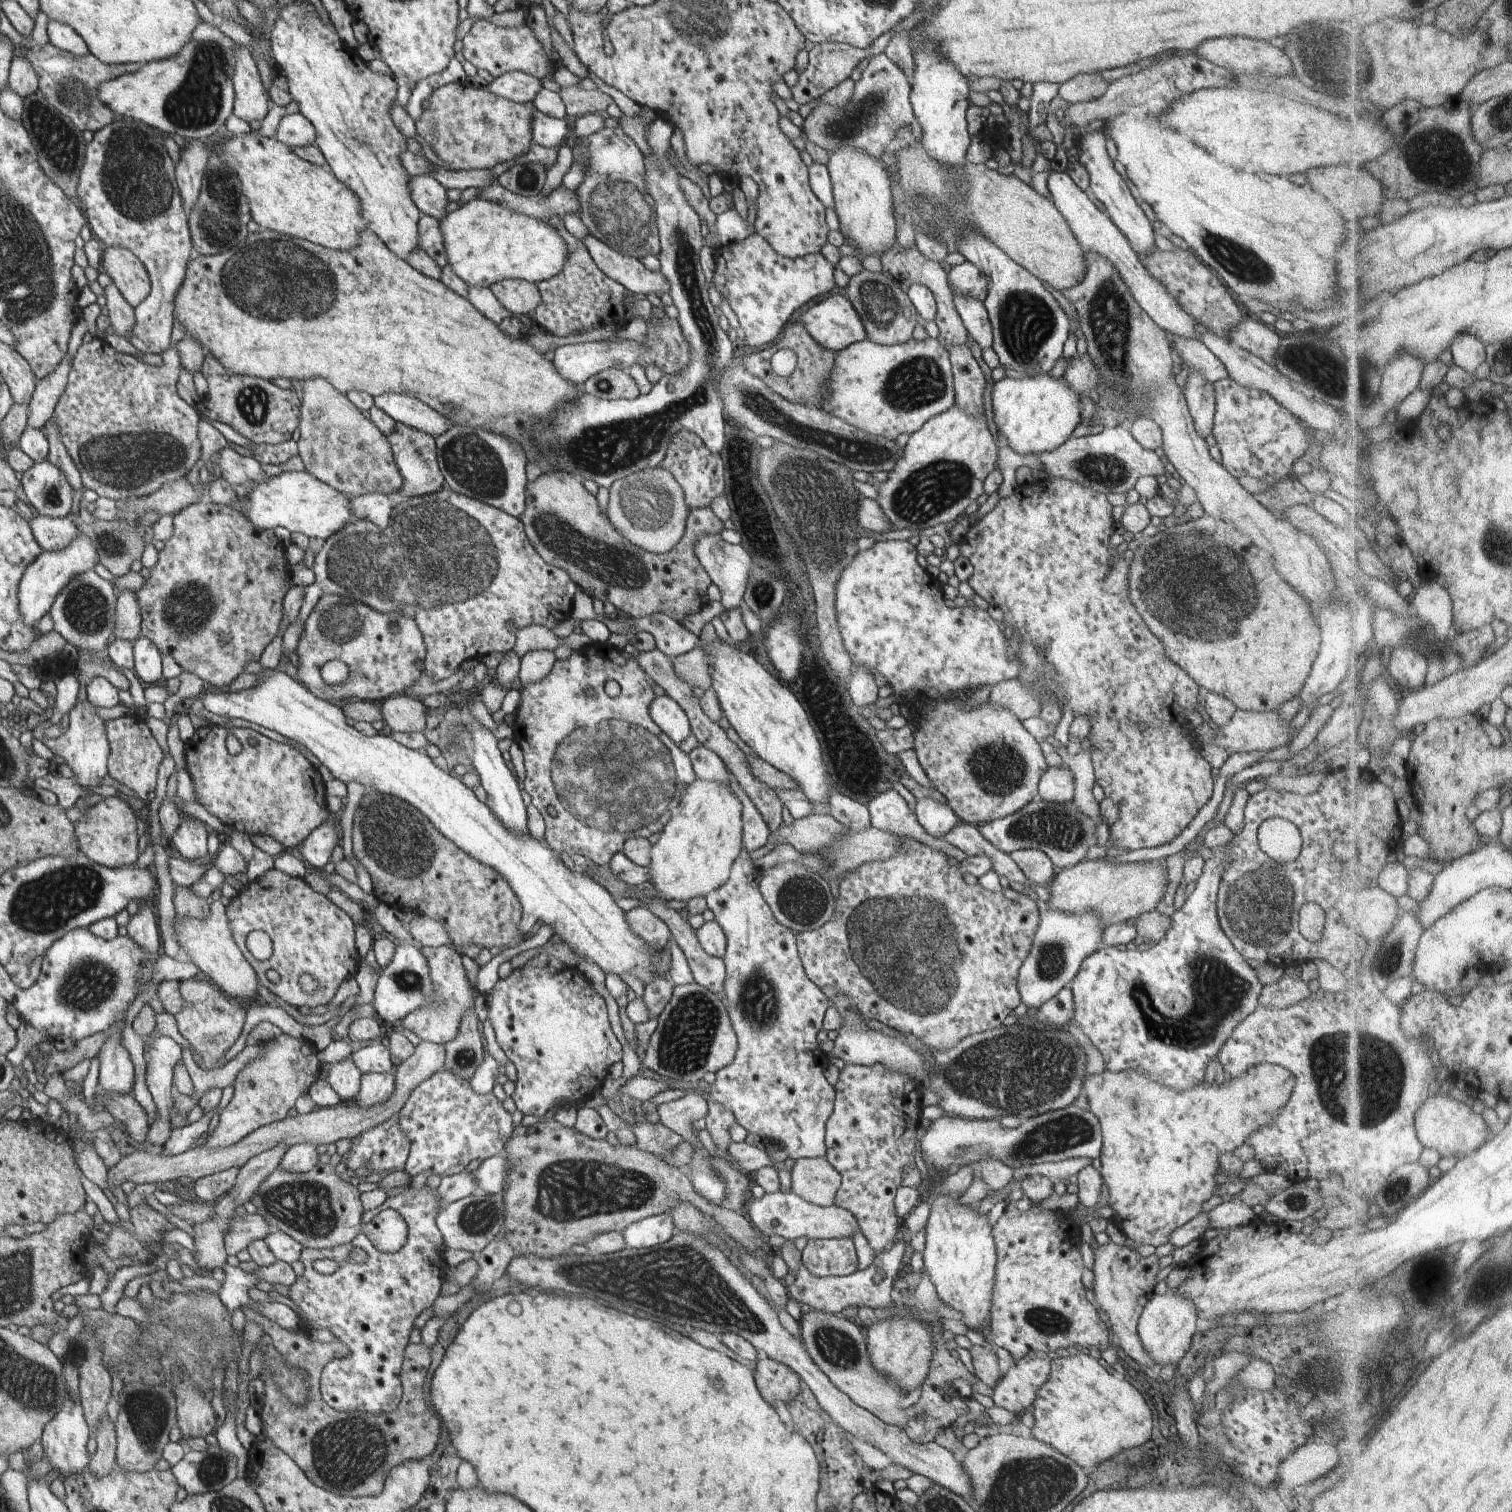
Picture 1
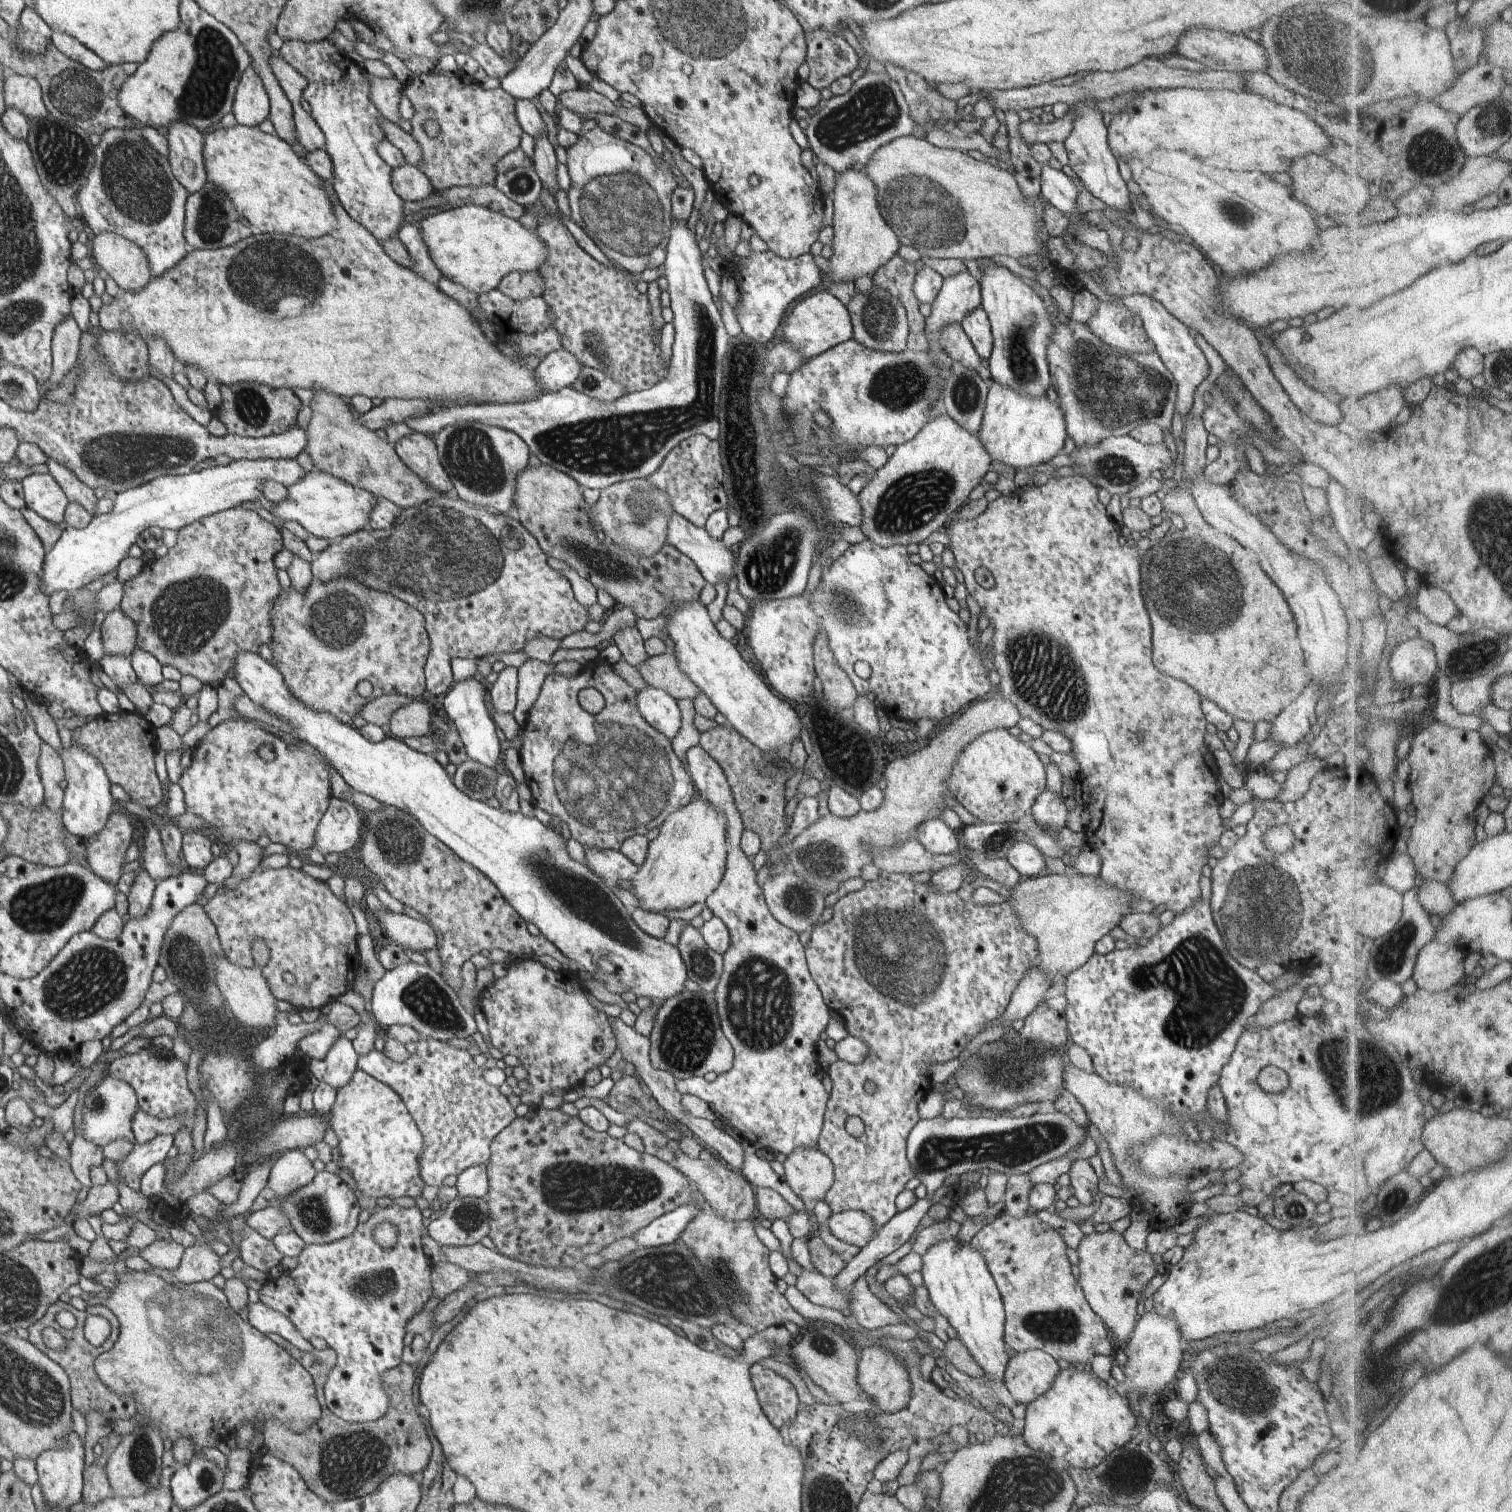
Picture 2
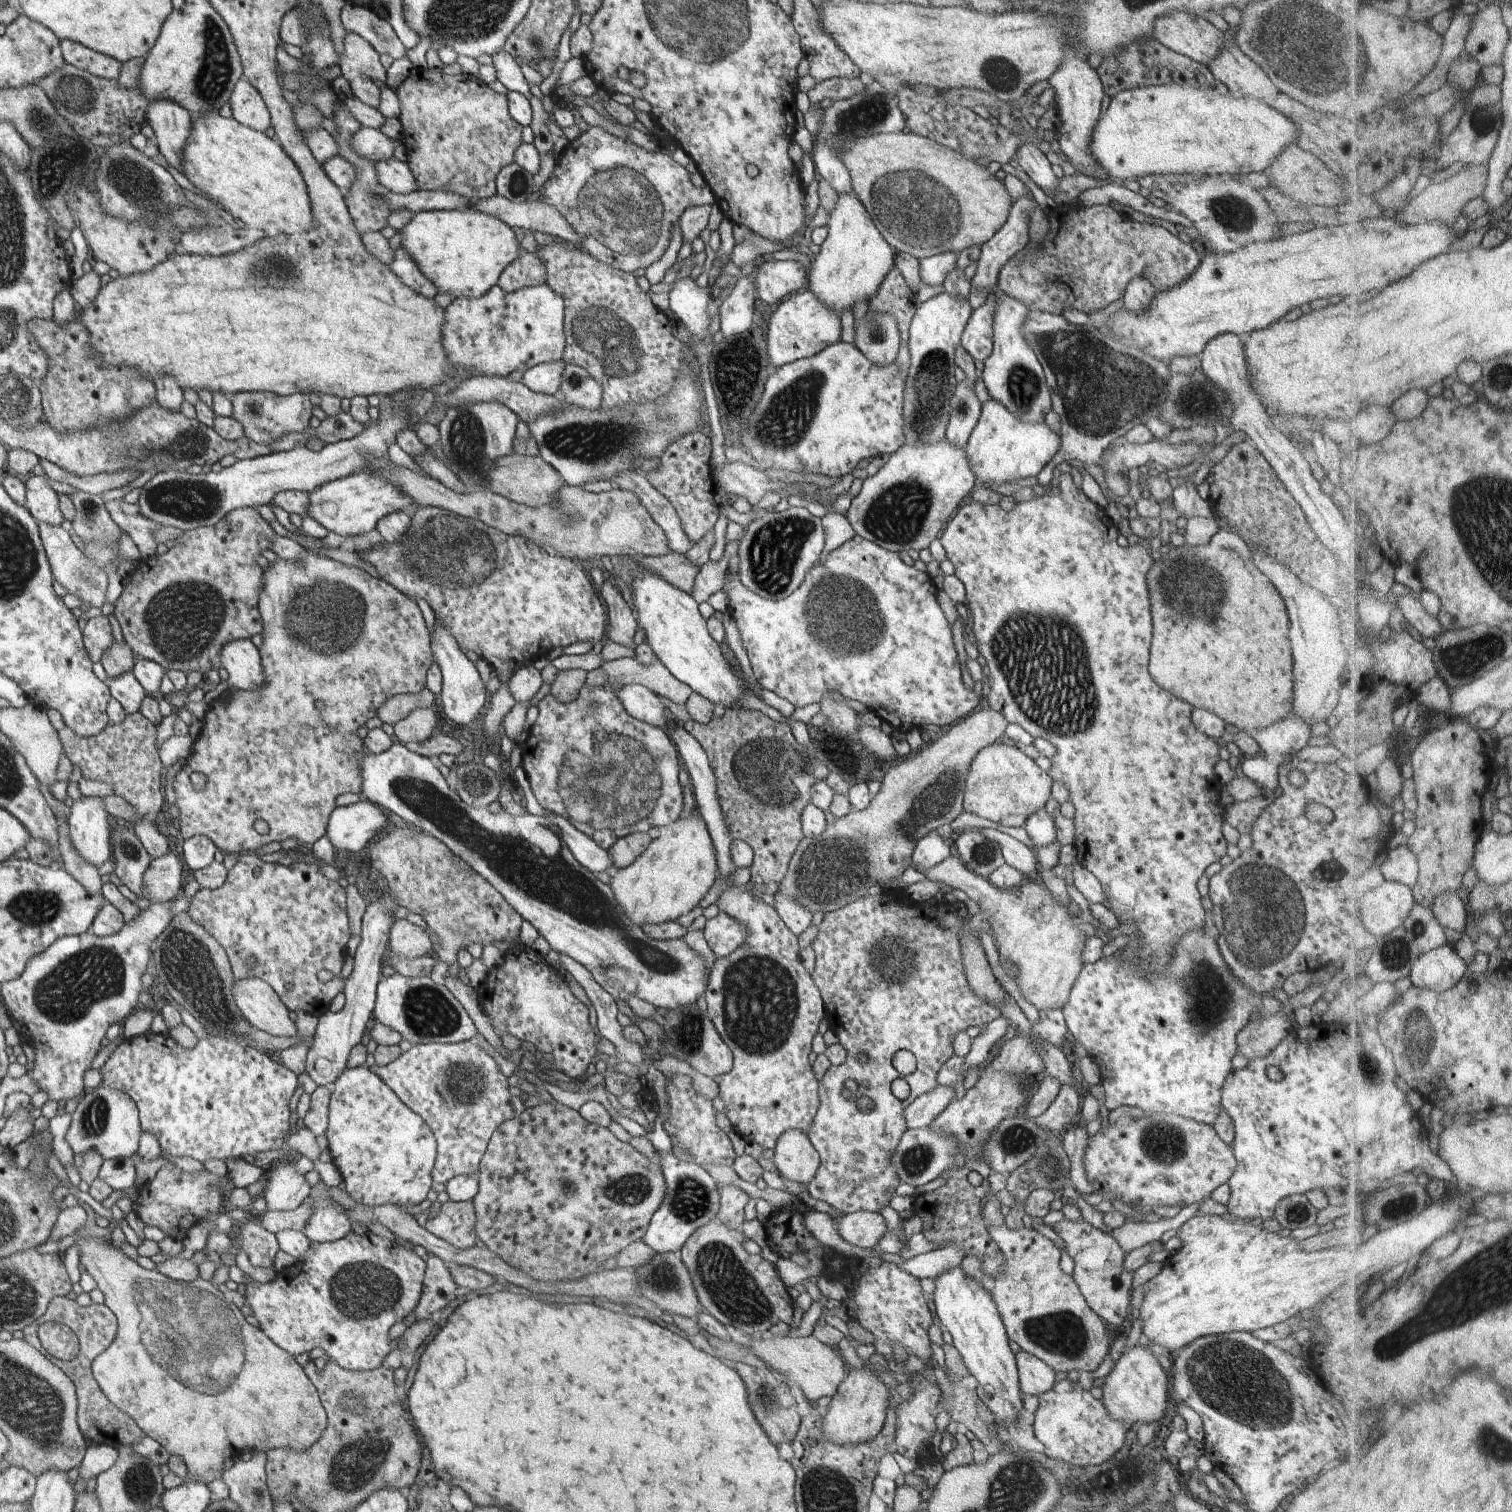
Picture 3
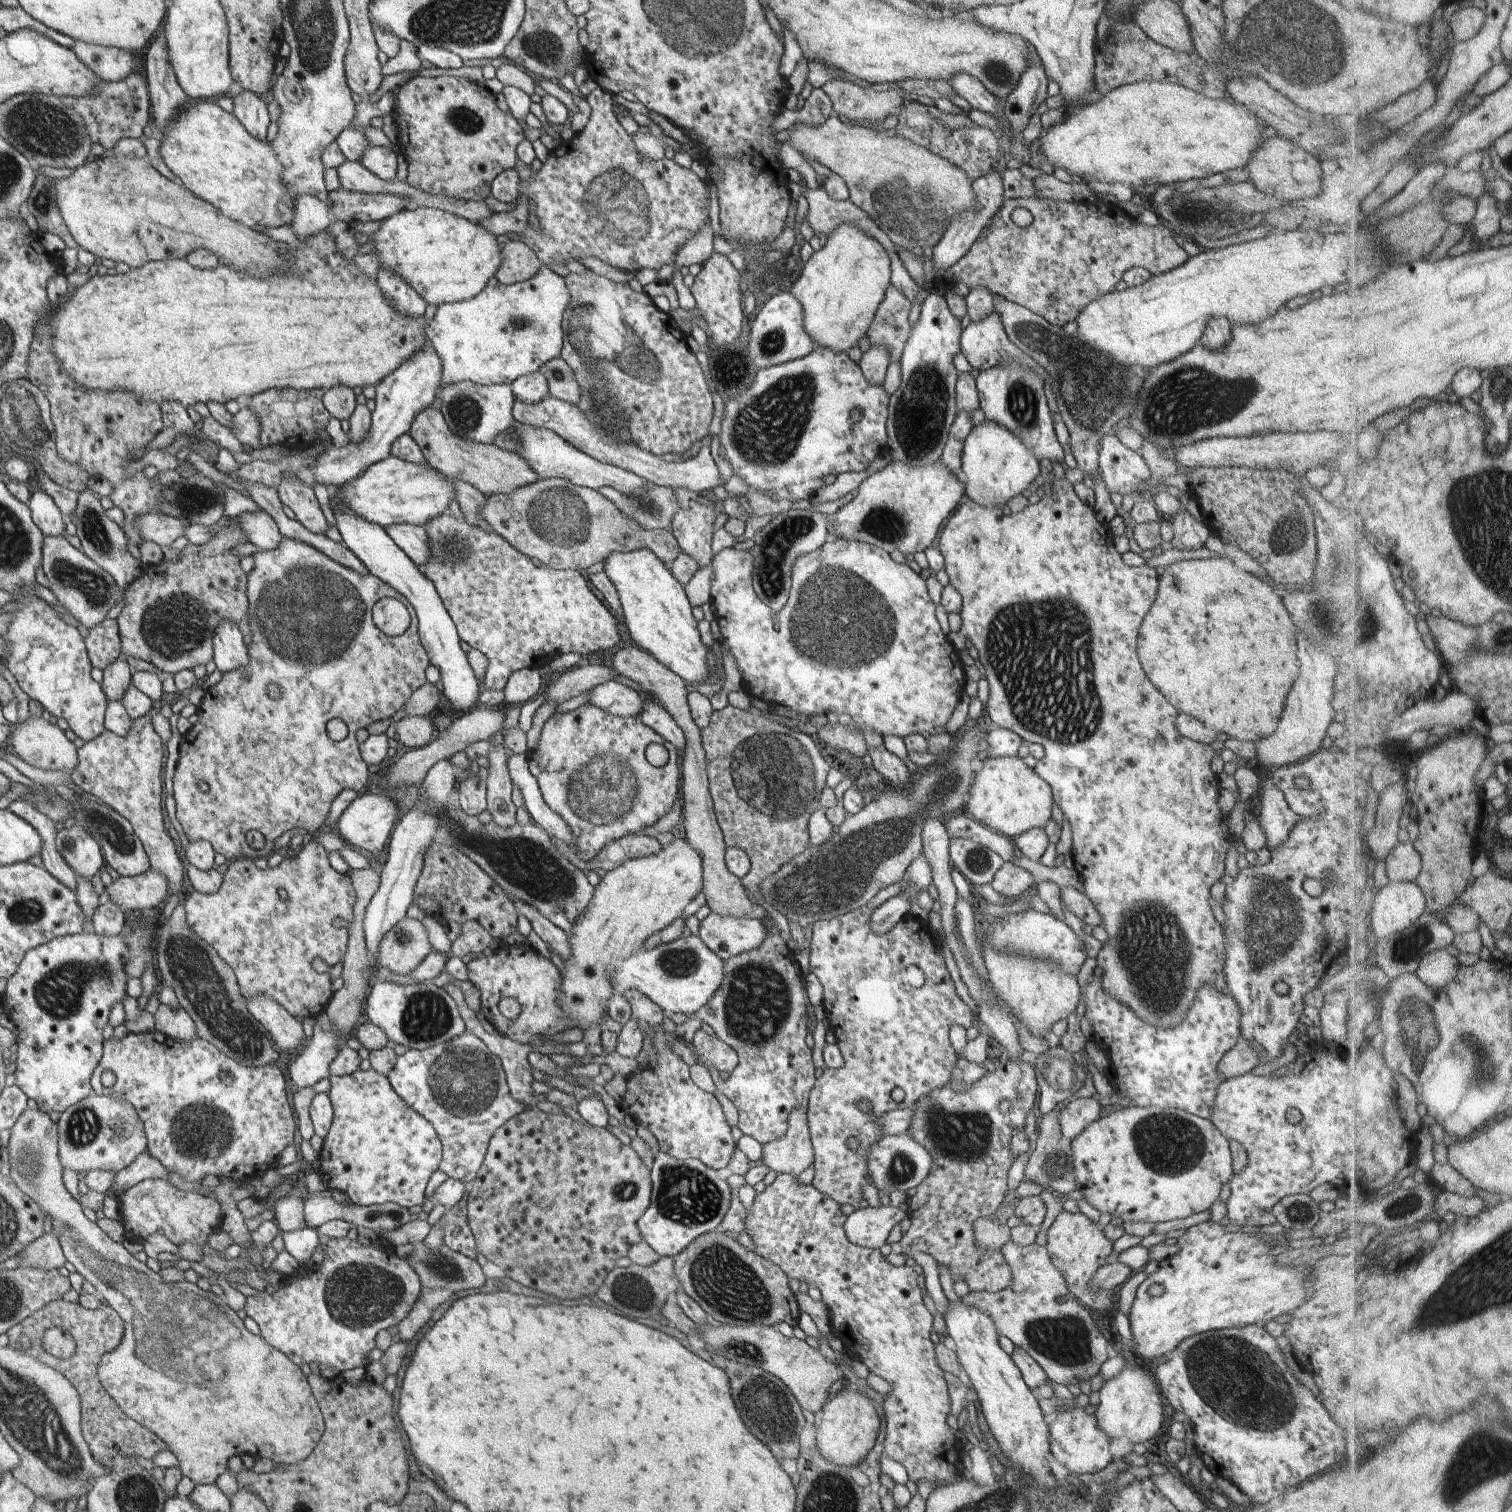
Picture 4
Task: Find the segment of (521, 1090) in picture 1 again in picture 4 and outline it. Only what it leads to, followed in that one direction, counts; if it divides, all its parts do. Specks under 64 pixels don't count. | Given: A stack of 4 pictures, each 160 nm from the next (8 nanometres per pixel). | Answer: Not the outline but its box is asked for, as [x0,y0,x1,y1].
[467,942,573,1046]

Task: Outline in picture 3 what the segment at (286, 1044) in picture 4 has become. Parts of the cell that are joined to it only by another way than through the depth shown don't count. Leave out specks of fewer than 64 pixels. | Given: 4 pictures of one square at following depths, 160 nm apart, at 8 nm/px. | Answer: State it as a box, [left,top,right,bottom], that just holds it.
[233,978,296,1036]

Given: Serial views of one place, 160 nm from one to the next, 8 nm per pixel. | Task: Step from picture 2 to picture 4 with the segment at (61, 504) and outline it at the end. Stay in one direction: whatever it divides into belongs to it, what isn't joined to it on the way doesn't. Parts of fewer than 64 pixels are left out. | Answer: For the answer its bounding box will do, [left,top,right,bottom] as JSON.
[28,490,66,537]

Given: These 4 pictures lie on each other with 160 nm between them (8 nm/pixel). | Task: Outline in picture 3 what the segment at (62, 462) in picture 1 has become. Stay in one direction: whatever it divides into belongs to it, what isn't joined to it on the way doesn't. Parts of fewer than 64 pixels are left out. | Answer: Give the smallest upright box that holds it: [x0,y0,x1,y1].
[68,489,122,544]

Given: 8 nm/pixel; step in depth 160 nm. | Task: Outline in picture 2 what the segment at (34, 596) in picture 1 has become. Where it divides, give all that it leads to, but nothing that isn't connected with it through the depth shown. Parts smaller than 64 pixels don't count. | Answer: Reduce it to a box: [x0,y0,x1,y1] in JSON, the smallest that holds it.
[41,458,306,597]

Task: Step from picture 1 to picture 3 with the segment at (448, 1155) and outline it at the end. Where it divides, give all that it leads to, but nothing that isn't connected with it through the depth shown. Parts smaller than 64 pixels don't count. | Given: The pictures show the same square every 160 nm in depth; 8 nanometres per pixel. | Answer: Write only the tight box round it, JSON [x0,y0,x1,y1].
[371,1040,526,1184]

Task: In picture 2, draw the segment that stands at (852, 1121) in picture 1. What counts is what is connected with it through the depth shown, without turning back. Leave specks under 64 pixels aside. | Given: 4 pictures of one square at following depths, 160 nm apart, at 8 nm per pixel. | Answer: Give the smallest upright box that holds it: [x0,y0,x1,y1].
[804,871,1038,1232]

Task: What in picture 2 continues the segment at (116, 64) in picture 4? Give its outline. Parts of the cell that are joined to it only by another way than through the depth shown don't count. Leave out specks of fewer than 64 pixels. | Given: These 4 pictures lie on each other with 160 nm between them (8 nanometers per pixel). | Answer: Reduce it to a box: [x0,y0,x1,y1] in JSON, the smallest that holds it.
[52,32,106,71]

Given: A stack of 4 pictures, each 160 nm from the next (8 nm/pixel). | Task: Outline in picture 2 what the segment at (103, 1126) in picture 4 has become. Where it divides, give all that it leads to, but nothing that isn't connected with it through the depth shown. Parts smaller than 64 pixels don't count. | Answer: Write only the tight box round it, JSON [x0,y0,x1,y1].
[80,1073,139,1149]

